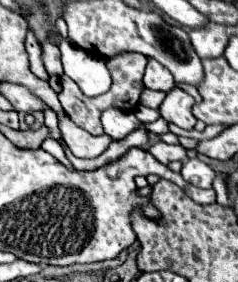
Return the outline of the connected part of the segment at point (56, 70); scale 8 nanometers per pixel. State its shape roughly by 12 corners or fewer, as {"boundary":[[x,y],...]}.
{"boundary":[[42,45],[42,61],[48,75],[62,77],[60,49]]}

